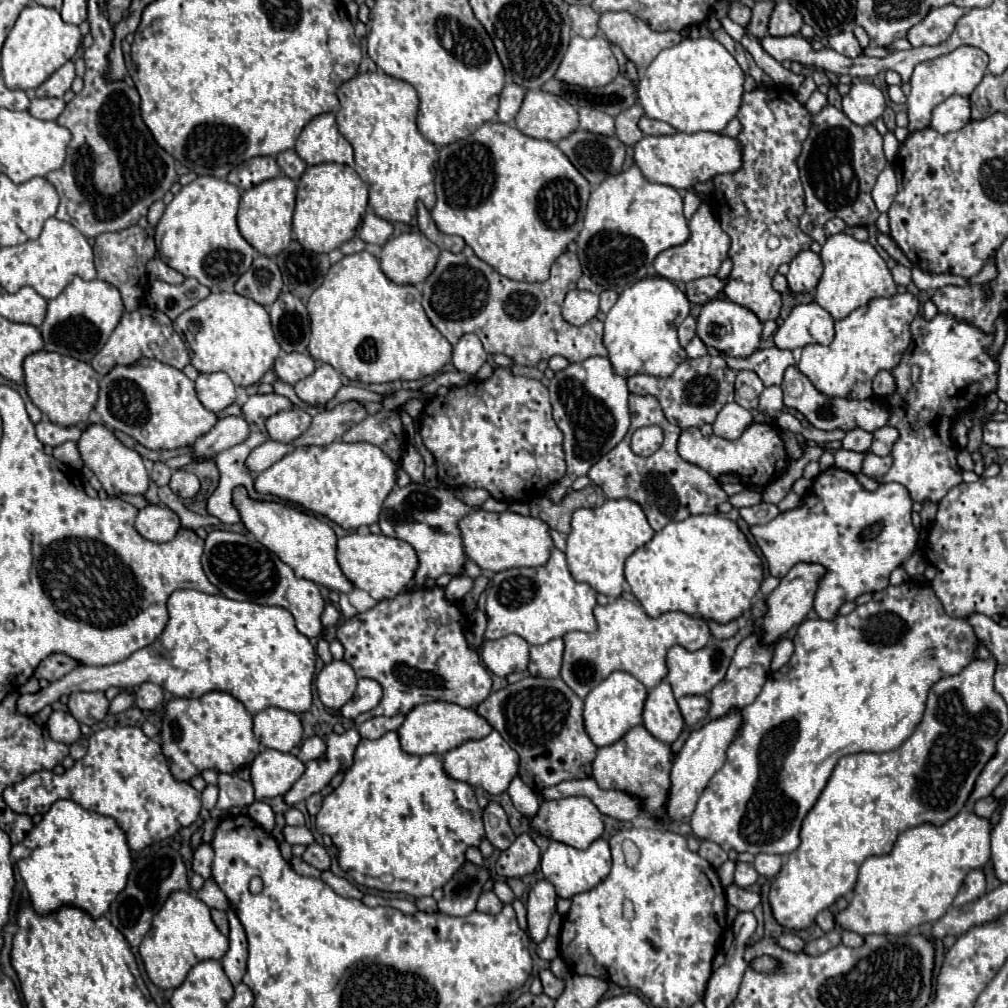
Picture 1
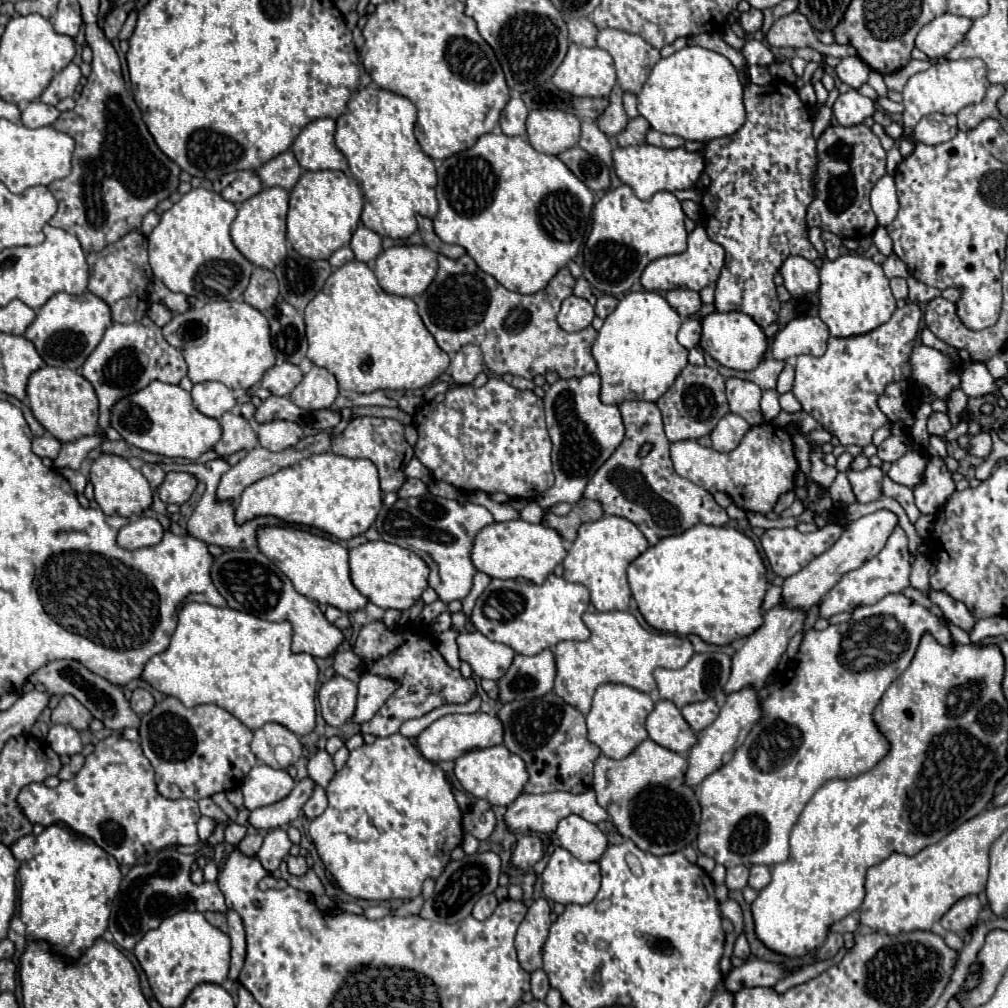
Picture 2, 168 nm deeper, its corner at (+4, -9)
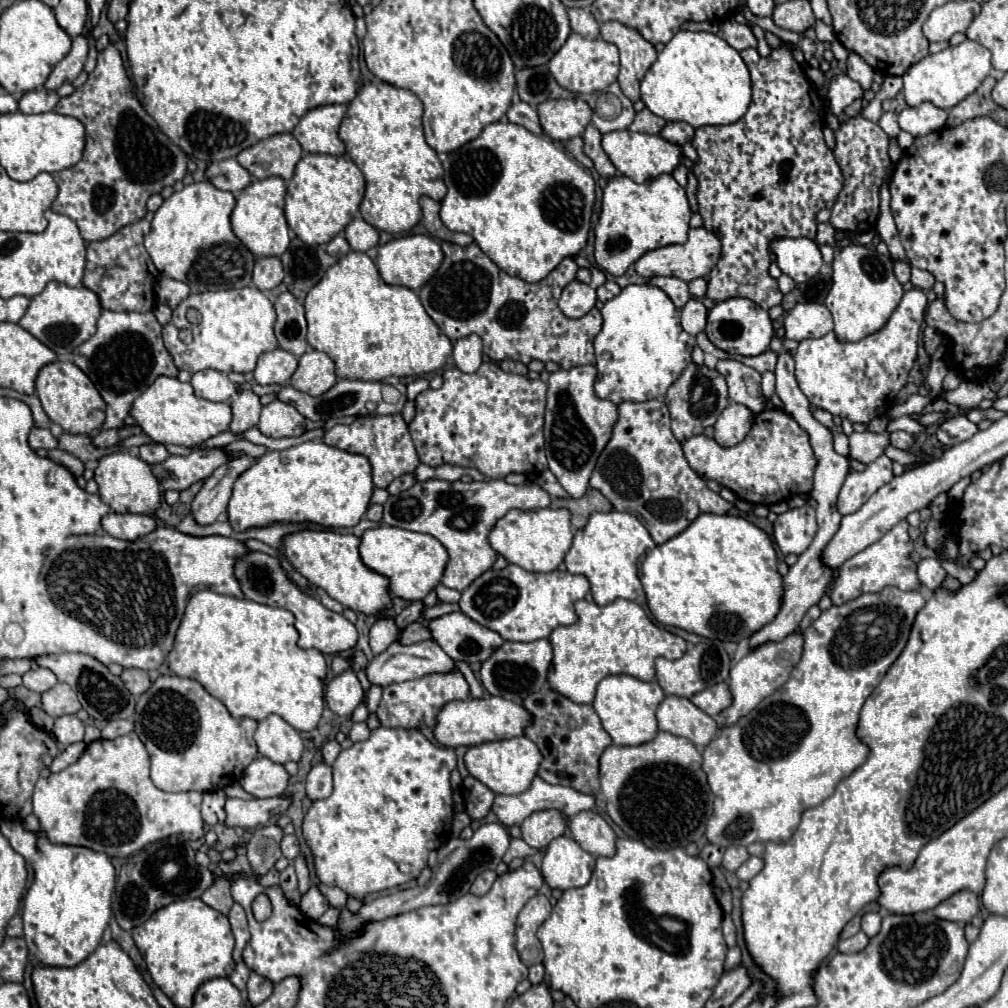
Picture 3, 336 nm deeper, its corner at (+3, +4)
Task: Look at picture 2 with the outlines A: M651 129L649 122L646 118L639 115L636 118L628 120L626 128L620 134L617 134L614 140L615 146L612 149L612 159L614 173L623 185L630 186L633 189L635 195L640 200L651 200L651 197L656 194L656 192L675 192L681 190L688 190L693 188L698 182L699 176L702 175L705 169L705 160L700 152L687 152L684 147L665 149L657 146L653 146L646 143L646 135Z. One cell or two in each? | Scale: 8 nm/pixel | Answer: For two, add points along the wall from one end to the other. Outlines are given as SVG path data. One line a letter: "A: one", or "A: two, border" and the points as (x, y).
A: two, border (645, 143), (626, 145), (624, 147), (615, 145)

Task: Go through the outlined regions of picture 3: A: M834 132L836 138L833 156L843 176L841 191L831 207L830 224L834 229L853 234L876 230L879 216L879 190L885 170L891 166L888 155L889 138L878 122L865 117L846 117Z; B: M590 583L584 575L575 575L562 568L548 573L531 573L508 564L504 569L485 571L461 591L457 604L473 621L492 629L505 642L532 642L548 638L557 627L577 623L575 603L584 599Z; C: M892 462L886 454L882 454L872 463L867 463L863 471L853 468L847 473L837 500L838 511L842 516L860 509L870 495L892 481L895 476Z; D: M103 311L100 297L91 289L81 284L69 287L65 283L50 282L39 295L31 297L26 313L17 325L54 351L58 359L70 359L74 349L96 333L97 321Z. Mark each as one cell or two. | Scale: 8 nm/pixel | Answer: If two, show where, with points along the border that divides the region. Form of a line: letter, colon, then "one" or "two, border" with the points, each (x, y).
A: one
B: one
C: one
D: one

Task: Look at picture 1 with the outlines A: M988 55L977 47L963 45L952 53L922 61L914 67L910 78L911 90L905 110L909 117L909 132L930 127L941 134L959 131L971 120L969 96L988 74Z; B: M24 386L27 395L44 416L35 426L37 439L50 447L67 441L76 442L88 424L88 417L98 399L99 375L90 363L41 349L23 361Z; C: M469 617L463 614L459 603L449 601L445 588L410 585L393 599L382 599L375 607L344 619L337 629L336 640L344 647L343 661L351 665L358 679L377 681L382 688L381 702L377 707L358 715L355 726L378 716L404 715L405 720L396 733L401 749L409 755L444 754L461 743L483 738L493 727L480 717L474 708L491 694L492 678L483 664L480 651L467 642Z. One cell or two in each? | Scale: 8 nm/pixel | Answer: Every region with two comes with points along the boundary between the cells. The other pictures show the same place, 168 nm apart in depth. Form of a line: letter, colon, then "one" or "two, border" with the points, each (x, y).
A: two, border (968, 97), (951, 94), (945, 98), (932, 111), (929, 121), (930, 125)
B: two, border (43, 417), (62, 426), (85, 424)
C: two, border (473, 708), (444, 700), (432, 700), (416, 704), (404, 715)

